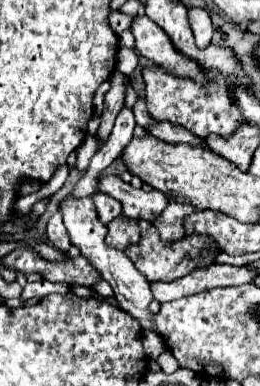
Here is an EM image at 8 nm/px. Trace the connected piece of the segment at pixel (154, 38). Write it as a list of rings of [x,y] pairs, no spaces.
[[[135,17],[131,29],[135,35],[135,49],[139,51],[139,55],[147,57],[155,65],[161,65],[163,71],[169,71],[177,77],[193,79],[203,87],[211,85],[219,77],[219,73],[215,73],[213,69],[205,69],[187,55],[181,55],[181,51],[173,47],[169,35],[165,35],[165,31],[159,25],[155,25],[149,17]]]

